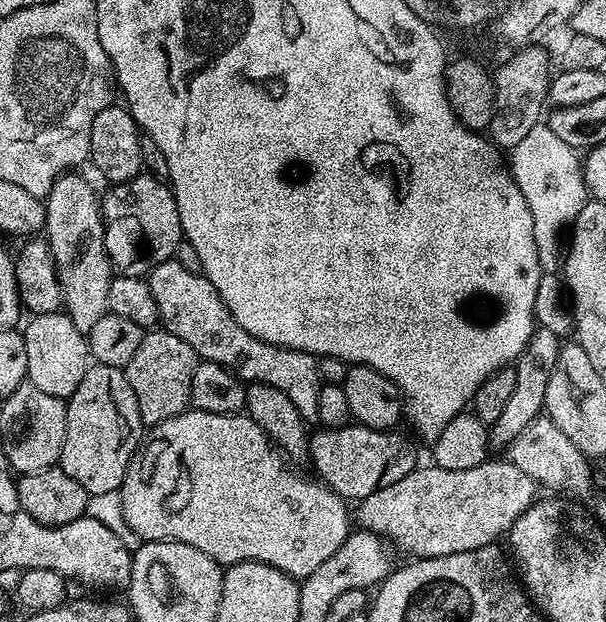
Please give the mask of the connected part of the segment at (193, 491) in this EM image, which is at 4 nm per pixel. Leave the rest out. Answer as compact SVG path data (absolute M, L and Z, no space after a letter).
M188 409L182 411L177 417L169 417L165 421L154 424L150 431L138 452L137 458L132 462L126 477L123 479L123 486L118 490L124 521L133 533L139 535L141 540L170 541L193 545L193 549L201 549L201 553L205 553L214 563L220 565L244 563L245 561L257 561L265 565L273 565L273 569L281 569L292 579L302 581L311 576L313 569L317 569L317 565L322 565L327 558L333 557L333 553L337 553L337 549L341 549L341 545L351 534L353 515L352 512L351 515L347 512L348 500L341 498L336 491L332 491L326 483L318 478L312 477L310 474L308 474L309 476L298 475L297 472L290 471L283 464L284 456L277 453L272 440L263 432L263 427L254 423L250 415L246 413L222 415L221 413L205 413L204 411Z

